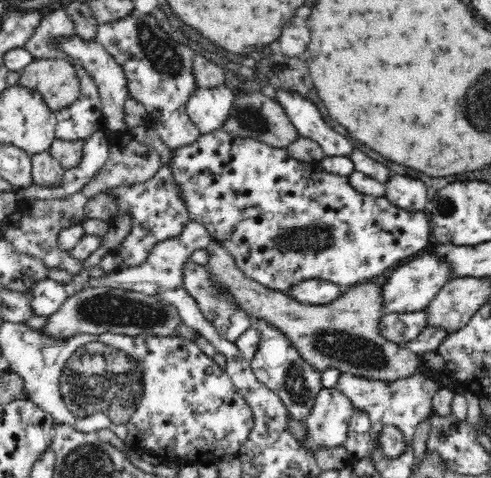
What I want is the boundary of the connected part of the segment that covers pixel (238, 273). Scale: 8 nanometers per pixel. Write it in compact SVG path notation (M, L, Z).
M212 240L205 250L209 254L205 267L213 282L224 288L234 303L253 320L261 318L277 327L289 338L300 357L314 369L324 372L336 368L341 373L388 382L421 370L421 356L388 340L380 332L380 319L386 314L384 277L343 288L342 294L328 304L305 305L282 291L271 290L248 278L220 242Z

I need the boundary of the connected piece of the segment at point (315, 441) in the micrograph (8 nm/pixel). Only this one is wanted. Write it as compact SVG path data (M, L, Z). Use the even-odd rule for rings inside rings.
M336 387L322 388L313 399L306 418L302 420L305 435L302 439L296 439L298 445L312 457L322 448L344 446L355 409L346 394Z

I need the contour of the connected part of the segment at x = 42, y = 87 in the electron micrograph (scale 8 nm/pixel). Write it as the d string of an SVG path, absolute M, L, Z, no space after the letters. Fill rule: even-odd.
M34 59L20 72L18 85L36 90L52 112L70 106L79 96L75 65L68 59Z

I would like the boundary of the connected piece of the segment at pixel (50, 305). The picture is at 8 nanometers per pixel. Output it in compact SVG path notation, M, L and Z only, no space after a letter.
M46 277L37 282L32 291L26 294L30 298L30 303L38 316L50 316L63 305L69 298L70 291L66 284Z

